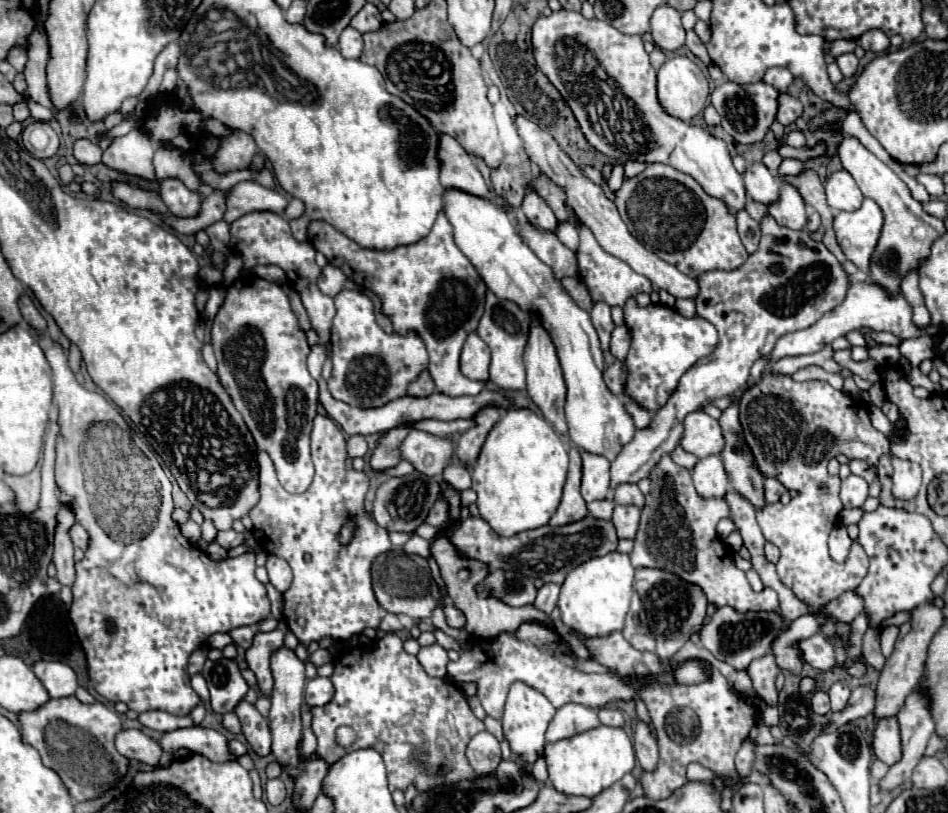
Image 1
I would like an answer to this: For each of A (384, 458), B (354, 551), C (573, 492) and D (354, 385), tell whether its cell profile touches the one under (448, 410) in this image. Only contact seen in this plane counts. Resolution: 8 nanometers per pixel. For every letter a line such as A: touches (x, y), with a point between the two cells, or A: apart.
A: touches (397, 425)
B: touches (332, 419)
C: apart
D: touches (359, 407)

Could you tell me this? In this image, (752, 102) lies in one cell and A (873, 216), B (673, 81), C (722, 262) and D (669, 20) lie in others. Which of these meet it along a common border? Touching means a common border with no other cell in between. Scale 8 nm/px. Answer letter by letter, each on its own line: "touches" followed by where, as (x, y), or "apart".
A: apart
B: touches (709, 95)
C: apart
D: apart

